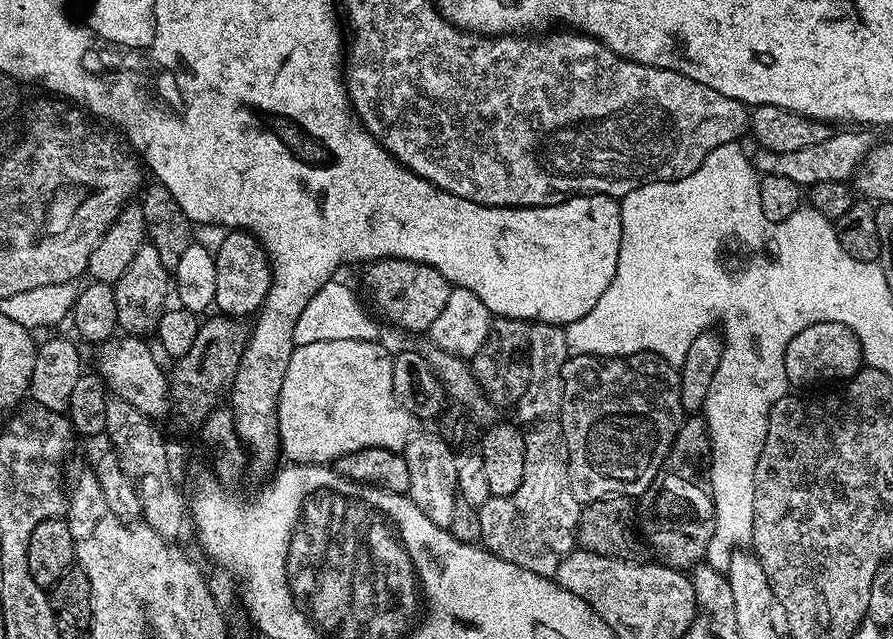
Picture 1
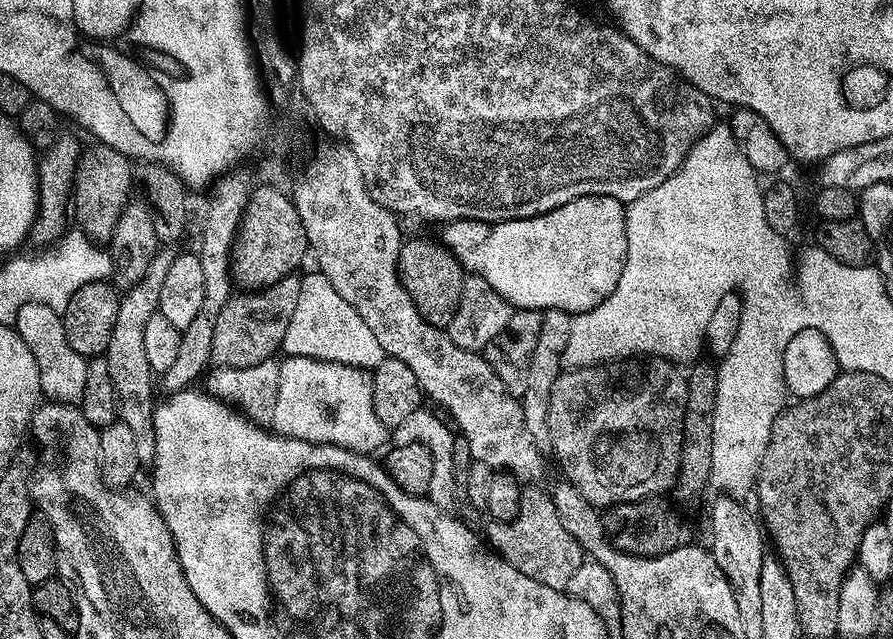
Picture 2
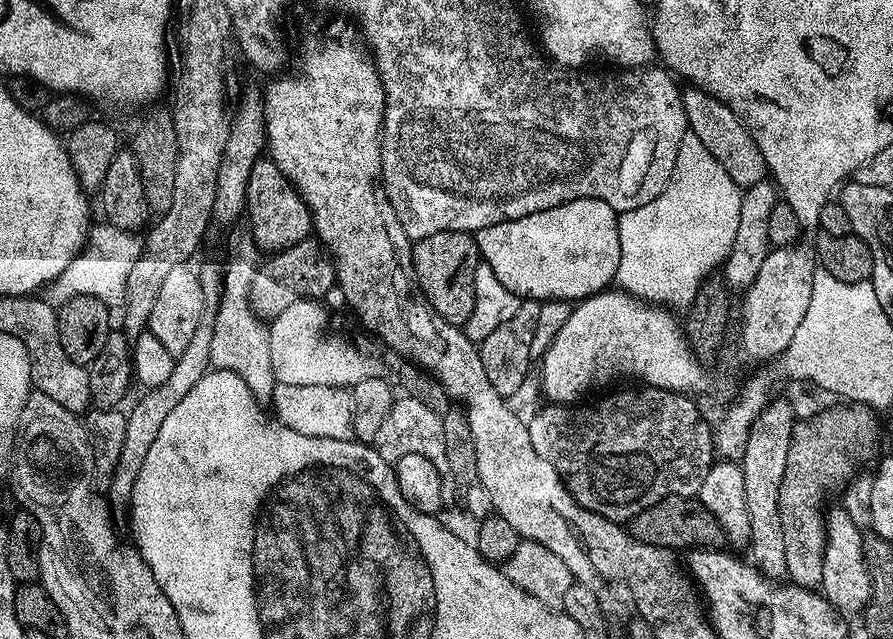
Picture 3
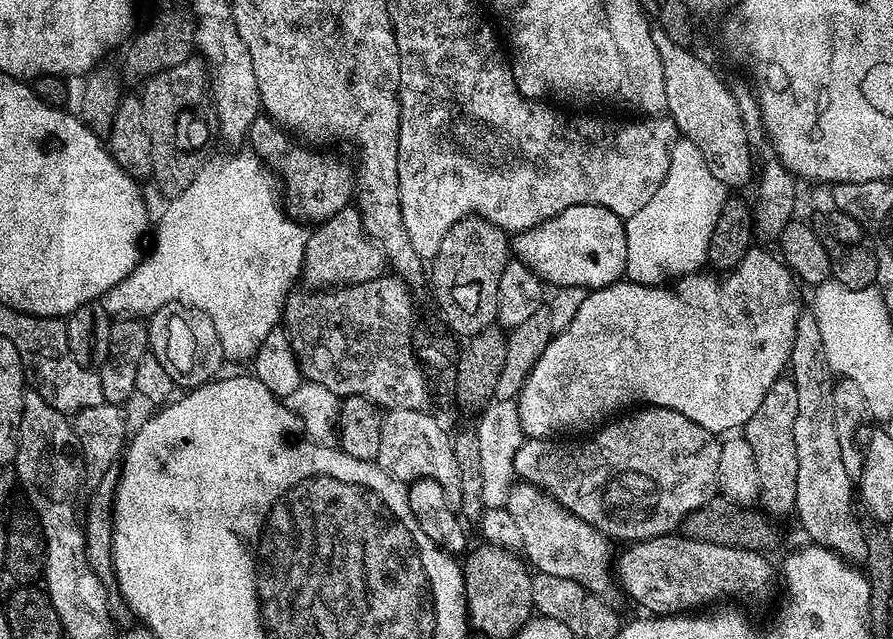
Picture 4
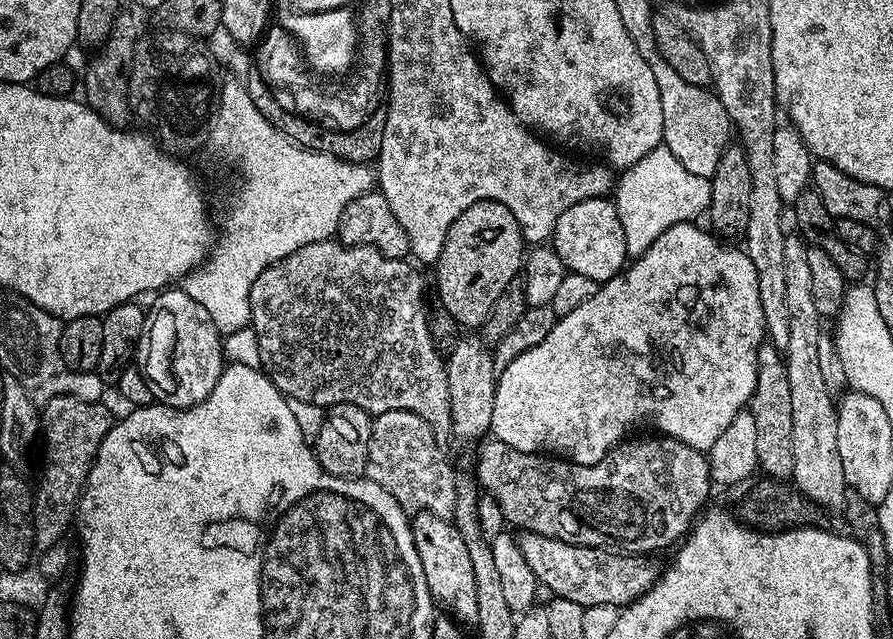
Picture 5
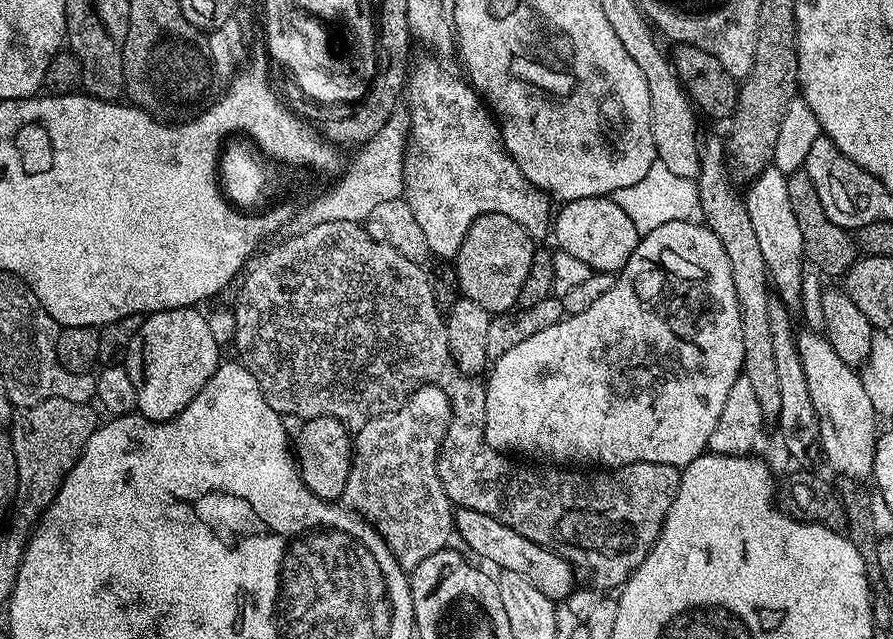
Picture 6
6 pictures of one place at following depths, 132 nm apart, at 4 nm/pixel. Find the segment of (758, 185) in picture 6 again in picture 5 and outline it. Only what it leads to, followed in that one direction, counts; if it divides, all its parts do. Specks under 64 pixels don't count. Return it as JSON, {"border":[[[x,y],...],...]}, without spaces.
{"border":[[[799,235],[785,238],[786,301],[790,310],[790,342],[783,351],[786,374],[790,378],[790,410],[794,414],[794,470],[791,479],[802,494],[825,509],[843,505],[846,485],[842,474],[842,458],[838,458],[837,401],[826,388],[818,363],[818,334],[822,318],[814,306],[813,280],[808,261],[809,245]]]}

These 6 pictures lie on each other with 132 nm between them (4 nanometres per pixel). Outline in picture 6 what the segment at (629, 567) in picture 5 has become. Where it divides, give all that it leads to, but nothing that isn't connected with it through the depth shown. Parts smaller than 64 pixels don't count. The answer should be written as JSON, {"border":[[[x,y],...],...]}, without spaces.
{"border":[[[457,507],[454,512],[454,532],[457,537],[461,536],[464,539],[465,546],[463,547],[473,557],[481,556],[482,559],[497,564],[497,569],[505,572],[522,574],[530,582],[530,586],[542,590],[542,594],[546,594],[546,598],[554,602],[567,601],[564,599],[571,594],[572,587],[576,584],[577,573],[567,560],[563,560],[551,548],[542,547],[538,542],[518,534],[518,530],[514,530],[510,525],[503,524],[488,514]]]}

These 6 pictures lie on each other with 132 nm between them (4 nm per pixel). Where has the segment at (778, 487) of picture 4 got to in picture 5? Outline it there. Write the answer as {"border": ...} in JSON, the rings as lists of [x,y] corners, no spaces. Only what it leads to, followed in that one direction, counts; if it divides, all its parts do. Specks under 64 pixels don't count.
{"border":[[[771,342],[758,350],[758,382],[750,401],[754,427],[758,430],[758,468],[765,477],[788,480],[794,470],[794,414],[790,410],[790,378],[786,374],[782,352]]]}

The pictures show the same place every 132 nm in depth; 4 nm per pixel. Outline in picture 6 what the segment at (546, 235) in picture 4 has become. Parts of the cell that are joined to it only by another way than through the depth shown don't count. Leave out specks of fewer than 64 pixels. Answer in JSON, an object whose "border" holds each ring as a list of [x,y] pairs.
{"border":[[[607,196],[569,200],[561,208],[564,209],[561,212],[559,209],[554,216],[555,247],[586,262],[593,272],[619,273],[626,266],[630,254],[634,254],[636,243],[642,235],[634,222],[630,222],[626,210]]]}

